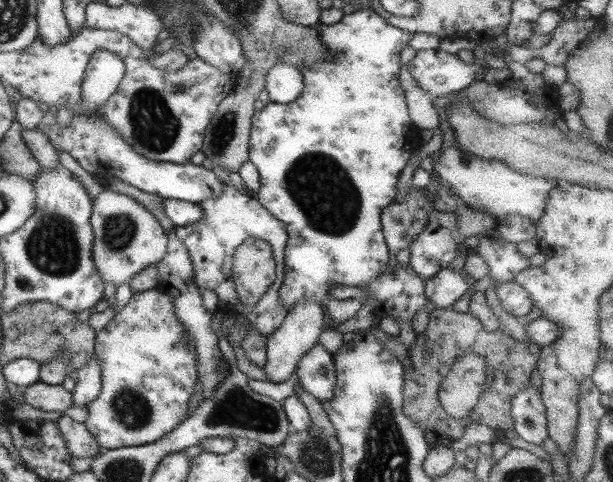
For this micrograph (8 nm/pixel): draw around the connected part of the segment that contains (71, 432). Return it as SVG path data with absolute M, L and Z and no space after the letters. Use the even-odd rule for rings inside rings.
M59 416L55 427L61 433L61 439L67 447L67 453L74 458L95 458L101 452L97 441L89 435L83 424L73 422L67 416Z

